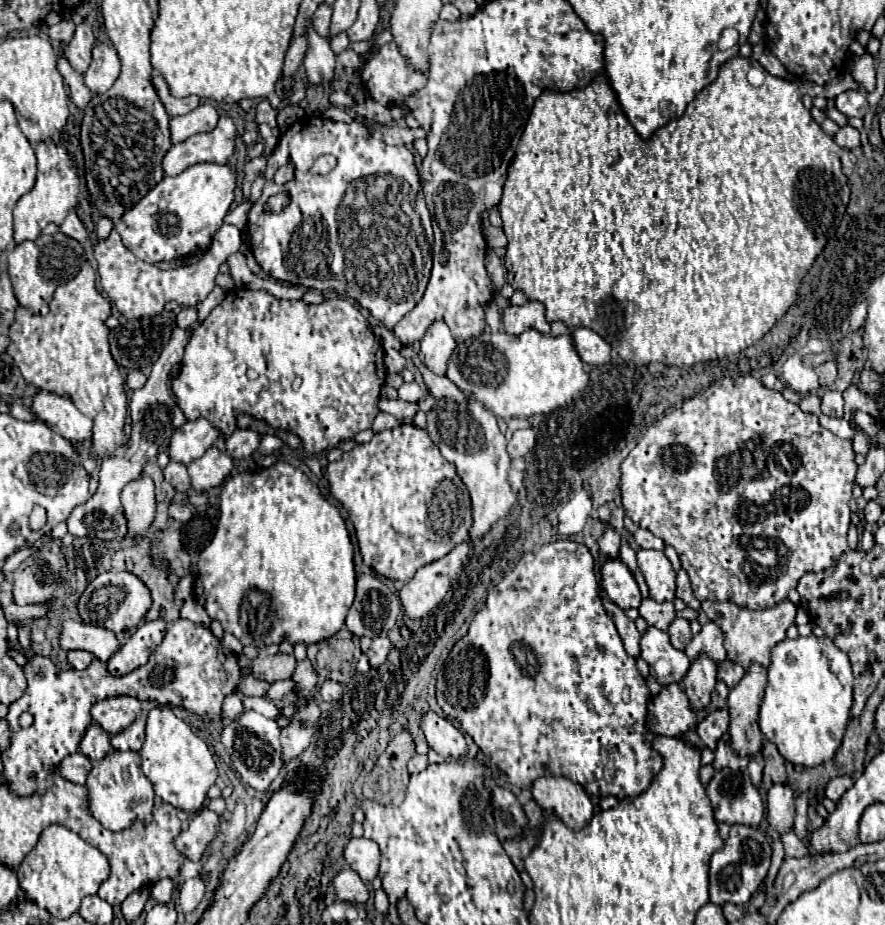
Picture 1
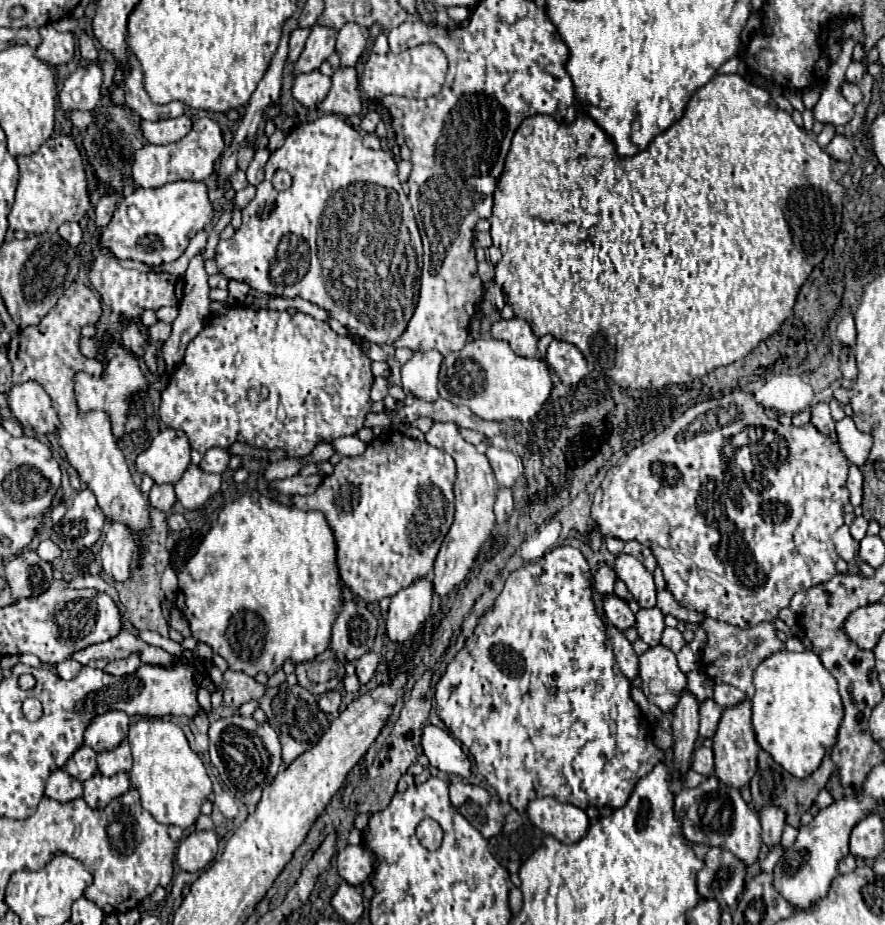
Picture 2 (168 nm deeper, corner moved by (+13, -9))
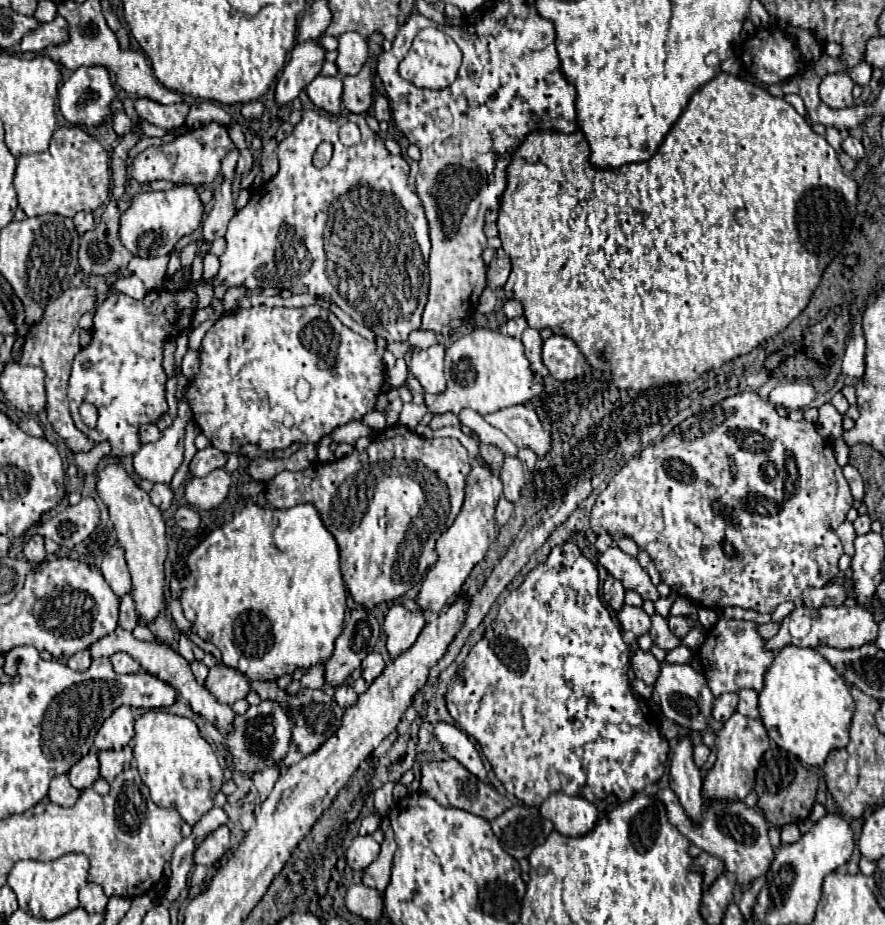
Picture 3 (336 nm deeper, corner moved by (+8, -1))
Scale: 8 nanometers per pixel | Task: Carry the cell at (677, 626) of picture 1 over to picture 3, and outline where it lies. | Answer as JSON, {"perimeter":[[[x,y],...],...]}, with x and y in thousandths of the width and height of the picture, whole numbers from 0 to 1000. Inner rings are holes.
{"perimeter":[[[758,665],[758,667],[754,669],[754,674],[756,674],[756,680],[758,680],[765,689],[774,689],[774,686],[779,684],[779,680],[781,680],[774,667],[760,667],[760,665]]]}

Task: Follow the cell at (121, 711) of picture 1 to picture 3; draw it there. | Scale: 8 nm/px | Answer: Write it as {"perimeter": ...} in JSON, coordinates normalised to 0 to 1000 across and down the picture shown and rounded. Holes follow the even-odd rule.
{"perimeter":[[[139,762],[139,764],[130,766],[128,773],[123,777],[119,777],[119,782],[114,784],[114,788],[107,797],[107,808],[112,812],[116,812],[116,810],[128,810],[128,812],[139,810],[153,795],[150,782],[153,782],[153,777],[148,773],[148,764]]]}

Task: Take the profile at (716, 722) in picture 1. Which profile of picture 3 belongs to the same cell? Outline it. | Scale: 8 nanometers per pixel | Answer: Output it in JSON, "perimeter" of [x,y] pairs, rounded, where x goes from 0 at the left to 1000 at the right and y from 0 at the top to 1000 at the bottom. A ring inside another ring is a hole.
{"perimeter":[[[817,749],[815,754],[810,754],[808,762],[806,762],[806,777],[821,779],[831,771],[833,758],[835,758],[833,749]]]}

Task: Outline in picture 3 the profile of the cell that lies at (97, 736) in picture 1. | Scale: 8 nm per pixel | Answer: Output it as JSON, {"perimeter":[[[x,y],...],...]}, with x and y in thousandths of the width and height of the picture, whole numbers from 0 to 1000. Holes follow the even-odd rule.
{"perimeter":[[[103,812],[101,816],[96,816],[89,825],[85,825],[78,836],[76,836],[80,849],[89,855],[101,853],[110,842],[112,842],[112,823],[110,823],[110,814]]]}

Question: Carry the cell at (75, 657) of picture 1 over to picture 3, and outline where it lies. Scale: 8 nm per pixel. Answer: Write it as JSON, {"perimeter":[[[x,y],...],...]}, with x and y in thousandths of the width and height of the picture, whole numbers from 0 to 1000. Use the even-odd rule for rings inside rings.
{"perimeter":[[[96,702],[96,704],[85,706],[85,708],[78,712],[76,719],[78,719],[80,723],[85,723],[85,725],[96,725],[96,723],[101,723],[101,719],[103,719],[103,708],[101,708],[101,704]]]}

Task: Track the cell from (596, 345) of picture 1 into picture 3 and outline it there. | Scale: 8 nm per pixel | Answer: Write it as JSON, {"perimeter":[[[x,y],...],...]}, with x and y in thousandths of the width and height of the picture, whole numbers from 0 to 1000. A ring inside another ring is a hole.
{"perimeter":[[[623,362],[614,371],[614,392],[625,410],[650,410],[661,395],[661,386],[652,377],[650,369],[636,362]]]}

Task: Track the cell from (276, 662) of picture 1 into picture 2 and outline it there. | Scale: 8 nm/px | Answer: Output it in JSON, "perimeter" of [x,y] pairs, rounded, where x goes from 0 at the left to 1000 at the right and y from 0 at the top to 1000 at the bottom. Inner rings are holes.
{"perimeter":[[[258,723],[253,728],[253,760],[260,764],[271,764],[282,756],[294,756],[301,749],[301,741],[292,738],[278,728]]]}

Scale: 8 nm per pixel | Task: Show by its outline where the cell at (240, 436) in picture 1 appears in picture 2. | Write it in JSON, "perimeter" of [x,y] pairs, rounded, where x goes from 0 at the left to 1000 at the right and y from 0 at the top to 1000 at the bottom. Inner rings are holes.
{"perimeter":[[[235,485],[226,505],[235,511],[251,511],[255,505],[258,505],[258,498],[260,498],[260,490],[255,485]]]}

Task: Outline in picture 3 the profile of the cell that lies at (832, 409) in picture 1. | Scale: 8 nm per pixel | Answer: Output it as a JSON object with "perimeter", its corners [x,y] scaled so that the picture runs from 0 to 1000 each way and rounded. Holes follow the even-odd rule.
{"perimeter":[[[932,436],[930,440],[925,440],[923,464],[934,477],[948,475],[953,468],[953,449],[939,436]]]}

